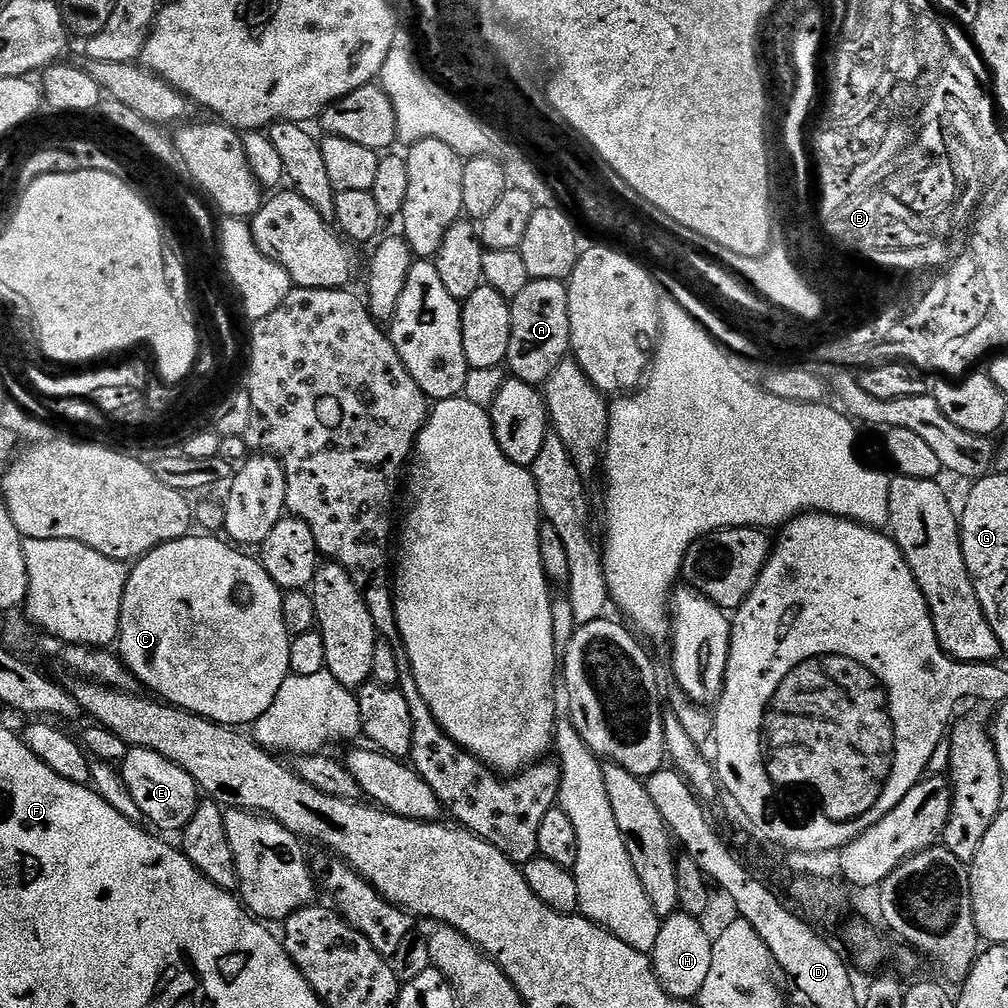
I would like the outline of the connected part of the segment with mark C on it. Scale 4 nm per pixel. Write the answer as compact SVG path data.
M189 534L160 544L153 552L147 552L131 565L126 590L122 598L122 614L120 615L120 635L118 637L118 655L124 665L134 674L137 685L149 688L153 697L173 708L183 708L185 712L193 712L204 720L210 720L221 726L252 726L273 705L282 682L286 681L292 671L290 666L290 646L293 637L286 630L286 622L282 622L282 598L284 592L272 581L270 574L259 559L247 556L247 551L233 546L227 539L216 534Z

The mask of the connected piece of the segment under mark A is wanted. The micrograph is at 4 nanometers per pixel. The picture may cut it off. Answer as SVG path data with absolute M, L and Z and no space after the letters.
M531 280L518 294L510 301L512 311L512 329L510 330L509 352L506 361L506 368L515 379L544 386L558 364L570 356L572 339L570 338L570 302L568 301L568 286L563 280Z

